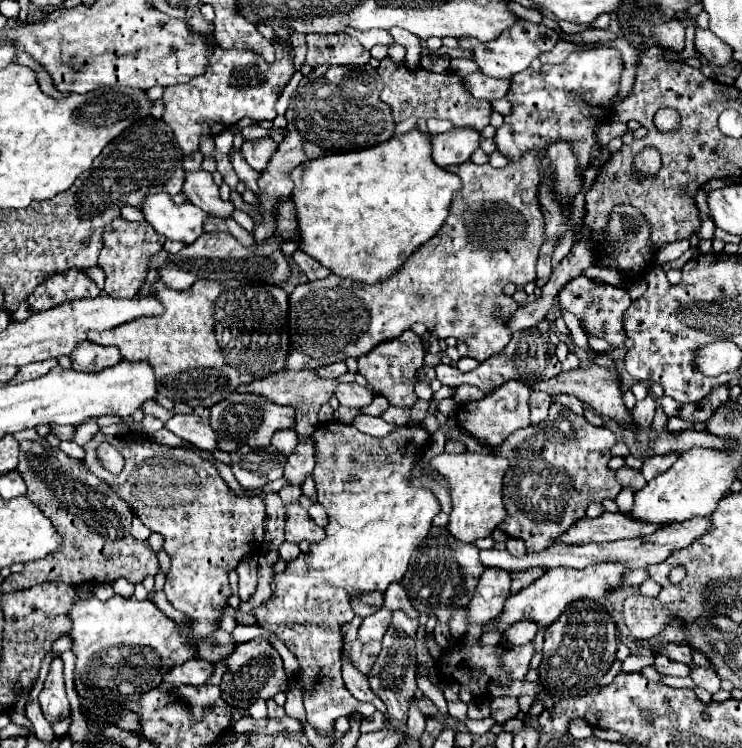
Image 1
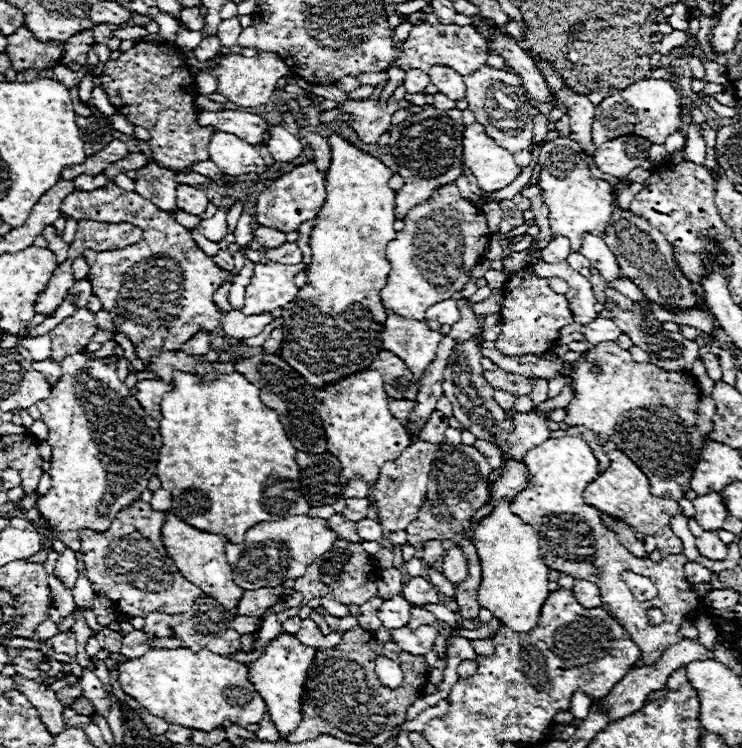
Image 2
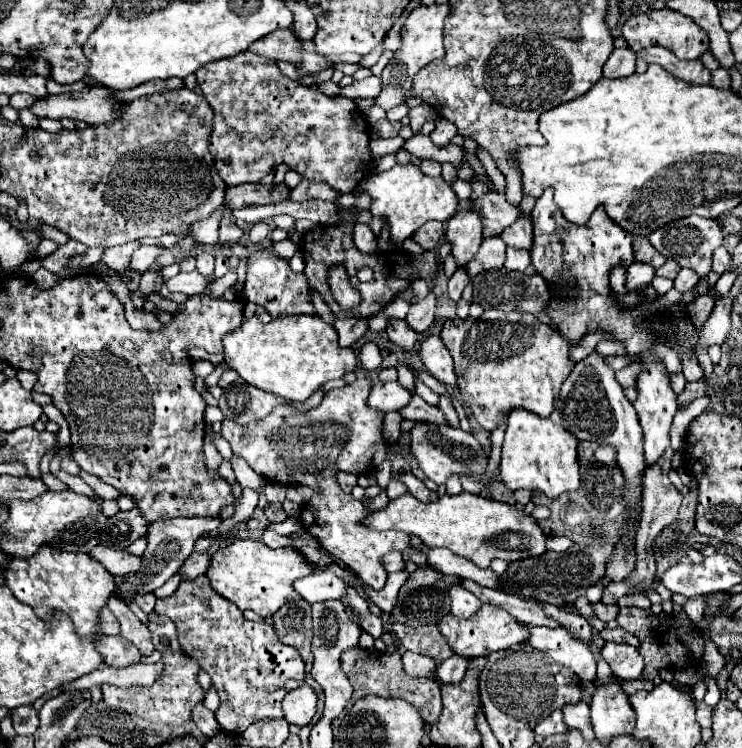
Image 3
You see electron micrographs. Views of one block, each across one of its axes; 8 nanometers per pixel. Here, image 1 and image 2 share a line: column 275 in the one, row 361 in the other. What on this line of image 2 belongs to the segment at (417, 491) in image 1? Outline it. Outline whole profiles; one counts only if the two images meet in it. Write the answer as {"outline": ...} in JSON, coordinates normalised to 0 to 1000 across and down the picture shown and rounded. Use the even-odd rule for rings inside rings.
{"outline":[[[809,457],[790,476],[776,481],[771,516],[776,521],[774,535],[765,540],[763,564],[768,570],[787,570],[806,580],[809,591],[827,588],[833,599],[868,628],[879,660],[889,666],[906,666],[908,671],[919,668],[930,652],[930,639],[935,620],[941,618],[943,602],[949,599],[951,586],[938,575],[938,548],[943,535],[943,519],[927,497],[898,497],[879,487],[860,487],[852,481],[846,468],[838,468],[830,457]]]}

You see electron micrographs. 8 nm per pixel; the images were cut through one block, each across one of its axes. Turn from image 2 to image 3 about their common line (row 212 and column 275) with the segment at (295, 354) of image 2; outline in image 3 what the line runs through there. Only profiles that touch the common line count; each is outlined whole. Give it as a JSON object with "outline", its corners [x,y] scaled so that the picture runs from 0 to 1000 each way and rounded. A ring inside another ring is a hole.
{"outline":[[[345,422],[299,452],[302,484],[334,513],[372,529],[410,537],[437,511],[461,505],[482,489],[474,465],[456,463],[456,444],[429,422],[380,422],[353,433]]]}

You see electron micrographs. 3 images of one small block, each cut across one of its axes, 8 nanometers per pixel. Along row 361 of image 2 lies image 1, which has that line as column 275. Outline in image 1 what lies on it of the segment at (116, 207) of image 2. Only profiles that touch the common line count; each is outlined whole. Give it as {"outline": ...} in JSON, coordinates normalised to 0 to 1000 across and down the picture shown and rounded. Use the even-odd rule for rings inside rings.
{"outline":[[[353,184],[353,187],[342,187],[342,190],[329,190],[326,193],[326,209],[329,214],[348,230],[356,230],[367,206],[372,203],[375,193],[367,184]]]}

